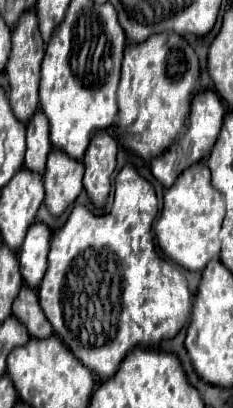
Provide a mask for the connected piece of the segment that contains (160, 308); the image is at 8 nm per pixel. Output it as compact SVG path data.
M124 166L116 176L112 212L106 216L94 216L84 206L74 206L66 224L54 234L50 244L50 268L38 288L40 306L52 324L54 334L102 380L116 374L128 350L134 346L152 348L162 340L174 338L190 318L192 294L186 280L180 270L172 262L162 260L154 248L152 220L156 212L158 200L152 184L132 166Z

